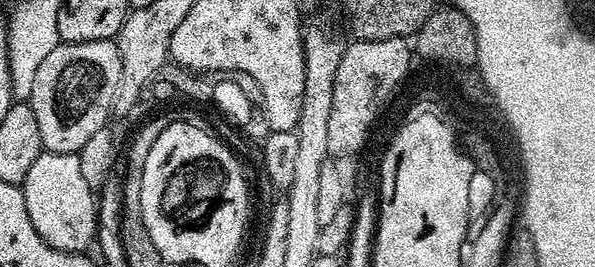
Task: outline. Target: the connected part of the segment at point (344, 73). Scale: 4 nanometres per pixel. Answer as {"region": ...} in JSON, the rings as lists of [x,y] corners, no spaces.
{"region":[[[403,37],[380,42],[351,39],[342,49],[340,70],[332,86],[332,110],[328,114],[328,150],[335,161],[354,156],[366,144],[378,107],[394,92],[394,87],[410,72],[412,48]]]}

